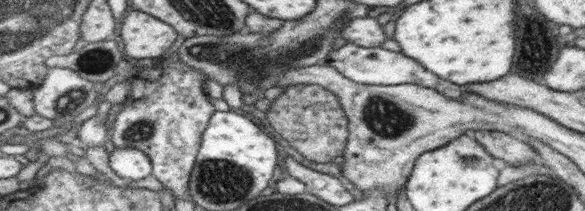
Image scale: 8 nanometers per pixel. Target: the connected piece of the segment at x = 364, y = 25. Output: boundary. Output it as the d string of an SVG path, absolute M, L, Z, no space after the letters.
M368 17L354 19L350 24L346 24L340 32L340 37L348 43L366 48L379 47L387 39L375 18Z

